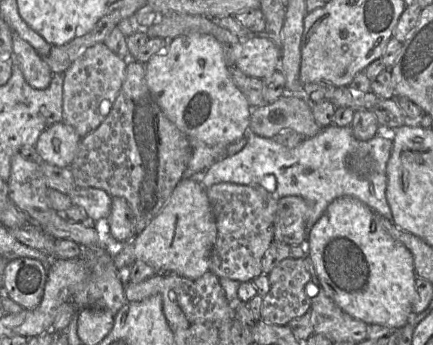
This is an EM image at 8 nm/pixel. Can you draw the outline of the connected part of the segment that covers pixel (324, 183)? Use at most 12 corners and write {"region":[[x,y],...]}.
{"region":[[334,124],[293,148],[246,133],[201,182],[302,197],[308,231],[351,196],[393,222],[386,199],[392,140],[361,141]]}

